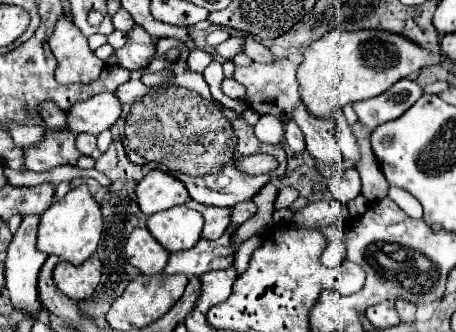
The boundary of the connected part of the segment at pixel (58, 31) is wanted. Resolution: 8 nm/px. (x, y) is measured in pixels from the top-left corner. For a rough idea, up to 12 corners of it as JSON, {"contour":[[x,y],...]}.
{"contour":[[69,16],[49,46],[59,84],[89,84],[103,62]]}

